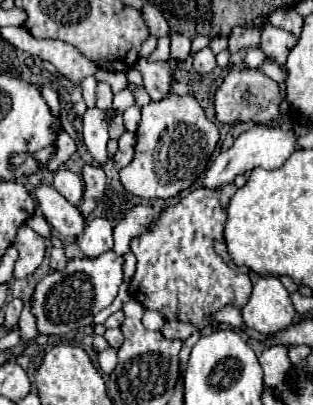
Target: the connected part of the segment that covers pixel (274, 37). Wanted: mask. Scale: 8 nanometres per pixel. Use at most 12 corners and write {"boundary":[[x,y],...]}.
{"boundary":[[267,26],[259,48],[285,68],[297,38],[291,32]]}

